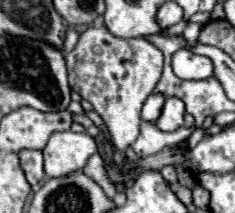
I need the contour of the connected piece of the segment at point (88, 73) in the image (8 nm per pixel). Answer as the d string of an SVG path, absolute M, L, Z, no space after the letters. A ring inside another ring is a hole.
M90 27L80 35L74 51L66 53L66 65L68 65L70 87L76 93L80 93L80 97L84 101L88 101L94 107L94 111L102 117L102 121L106 123L106 129L110 133L112 149L124 153L136 141L136 137L140 133L140 109L142 109L144 99L154 91L154 87L160 79L162 53L142 37L120 39L120 37L114 37L112 33L108 33L106 27Z

